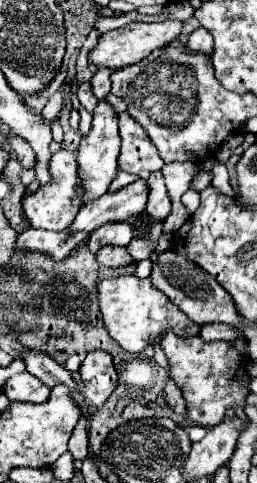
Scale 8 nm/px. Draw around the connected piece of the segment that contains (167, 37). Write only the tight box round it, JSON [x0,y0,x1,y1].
[89,20,183,70]

